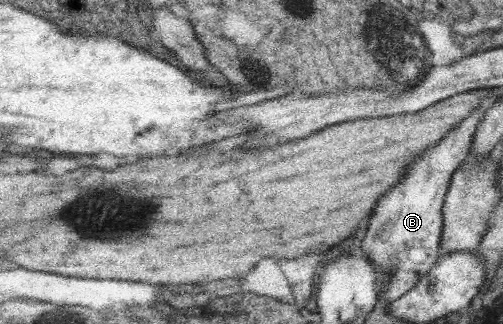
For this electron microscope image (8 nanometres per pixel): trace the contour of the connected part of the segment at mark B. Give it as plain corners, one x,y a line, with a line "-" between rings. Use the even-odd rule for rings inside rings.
480,108
458,124
440,143
428,148
409,167
407,174
386,195
382,196
369,220
361,250
376,265
382,277
384,271
394,273
391,286
383,293
385,299
396,301
414,289
433,269
442,255
443,207
456,170
472,154
475,133
486,119

